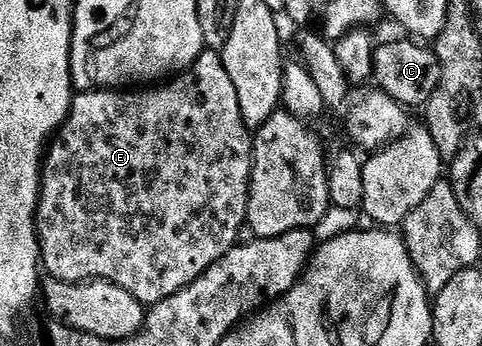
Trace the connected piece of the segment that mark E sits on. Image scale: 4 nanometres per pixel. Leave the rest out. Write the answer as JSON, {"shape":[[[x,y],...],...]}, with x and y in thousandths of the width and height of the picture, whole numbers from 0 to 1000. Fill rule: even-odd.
{"shape":[[[425,147],[392,199],[367,211],[338,240],[313,251],[282,251],[272,263],[193,257],[151,277],[149,306],[131,367],[118,373],[91,448],[83,503],[83,584],[75,601],[75,676],[83,685],[83,751],[93,792],[110,812],[162,818],[164,812],[226,812],[278,853],[301,887],[336,876],[394,818],[409,812],[461,737],[481,723],[500,694],[498,659],[515,633],[515,546],[523,535],[525,387],[502,344],[494,309],[494,263],[469,217],[454,150]]]}

